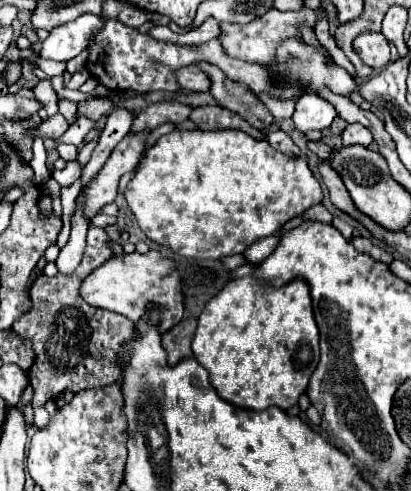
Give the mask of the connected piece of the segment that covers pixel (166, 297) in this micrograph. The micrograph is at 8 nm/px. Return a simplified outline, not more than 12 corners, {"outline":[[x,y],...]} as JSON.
{"outline":[[160,252],[112,254],[80,286],[134,324],[148,302],[182,320],[180,274]]}

